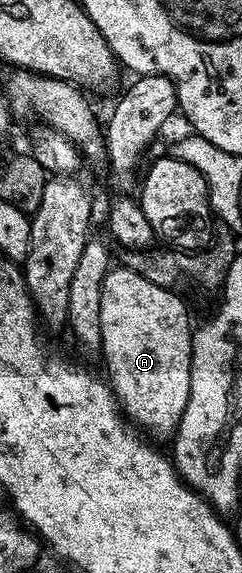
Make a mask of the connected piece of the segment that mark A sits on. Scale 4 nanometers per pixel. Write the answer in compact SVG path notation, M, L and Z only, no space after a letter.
M122 266L114 267L103 278L99 322L101 356L105 360L106 370L109 371L107 380L117 396L122 413L150 437L168 437L176 429L177 423L183 418L191 386L191 350L195 328L194 325L189 325L189 312L175 293L177 292L149 282L143 274L133 273L131 269Z

